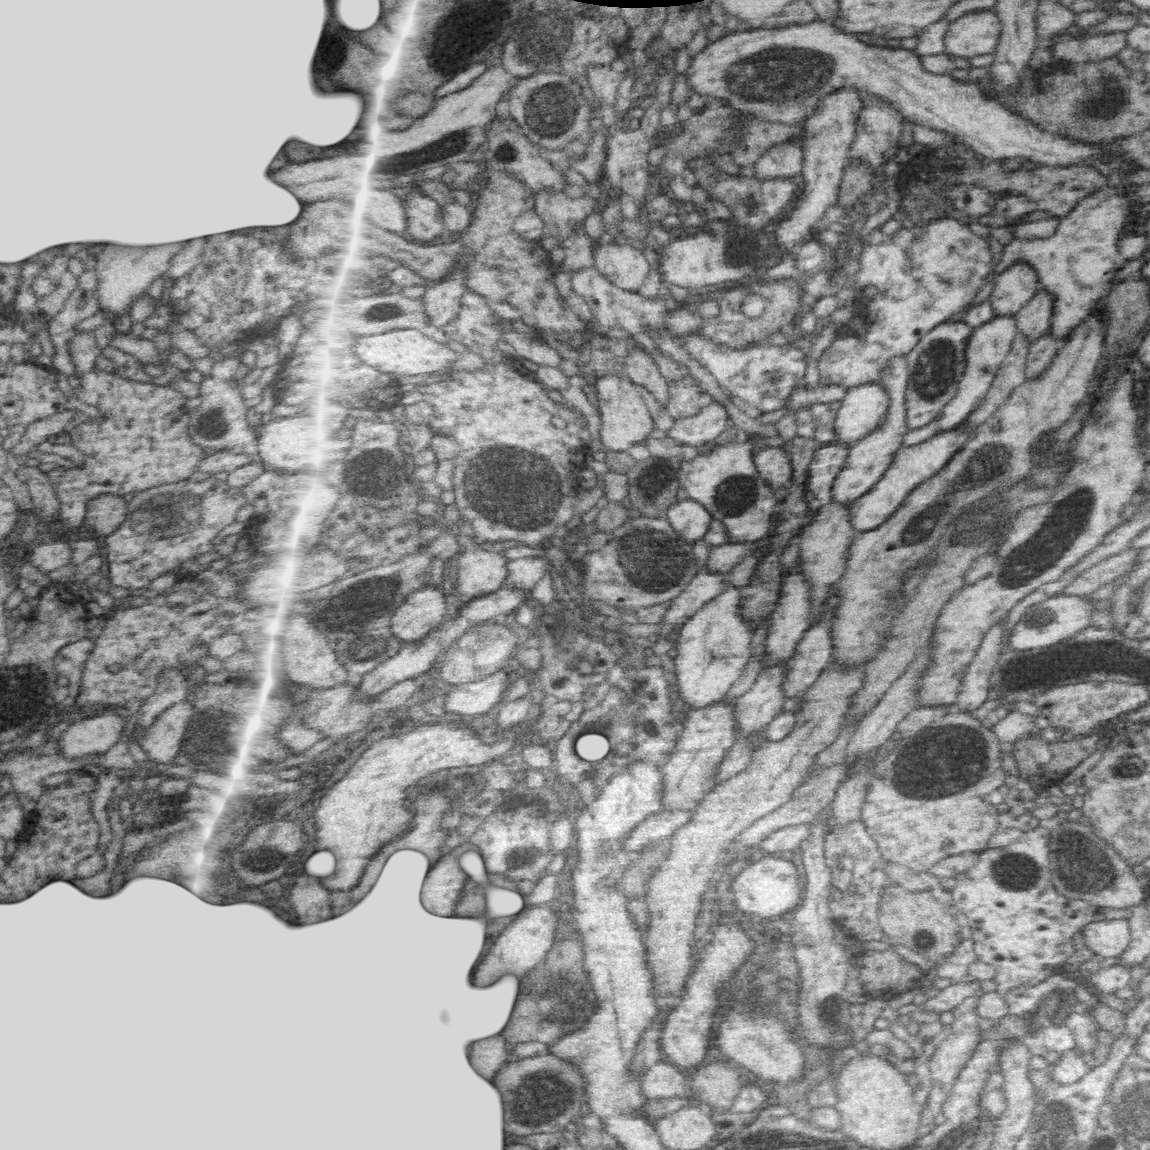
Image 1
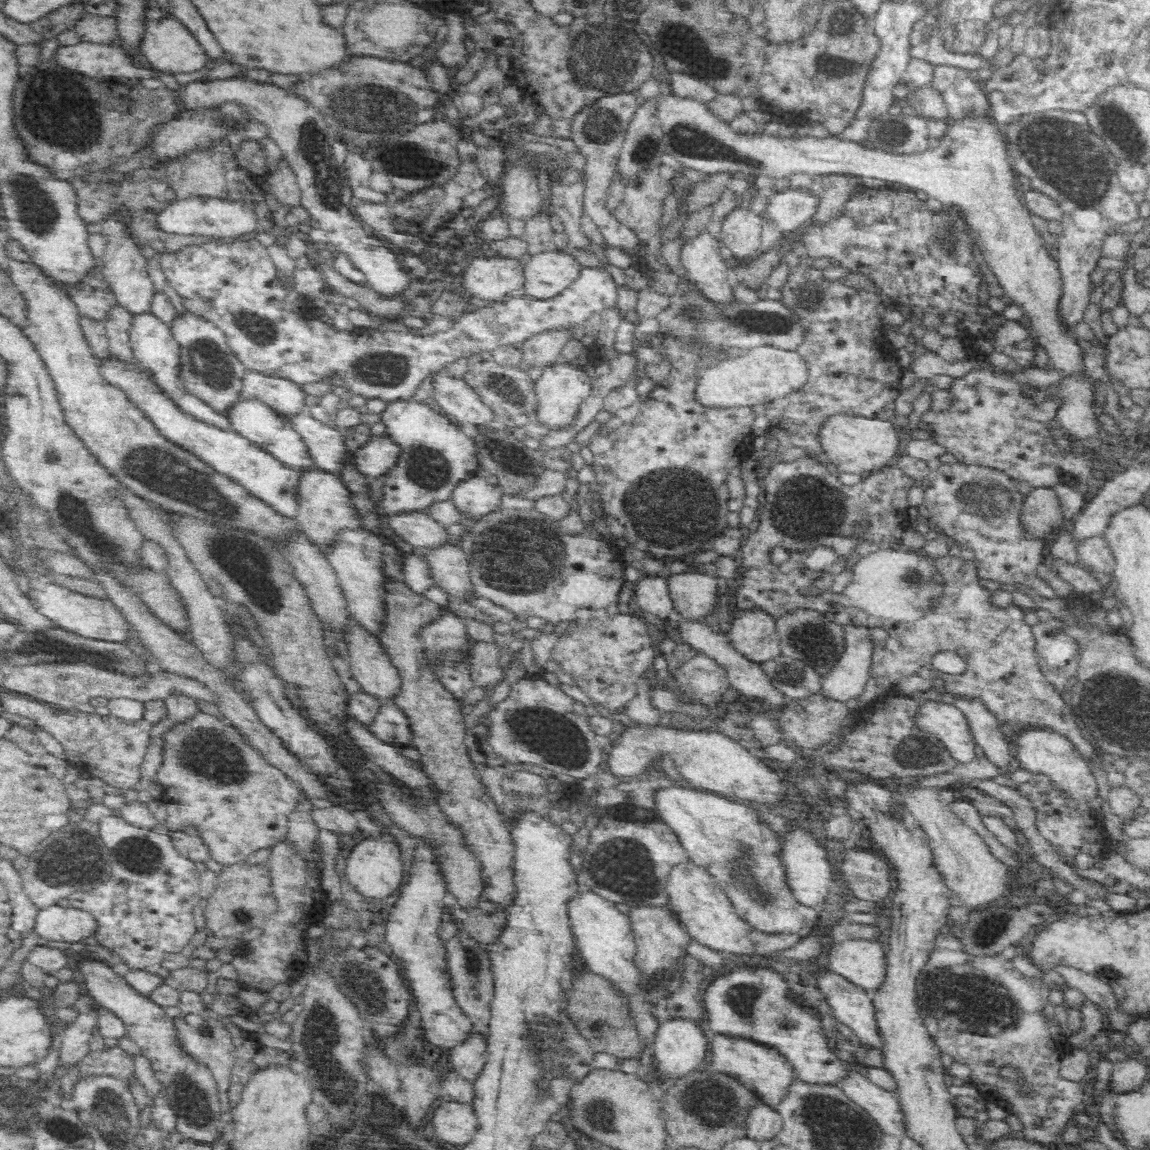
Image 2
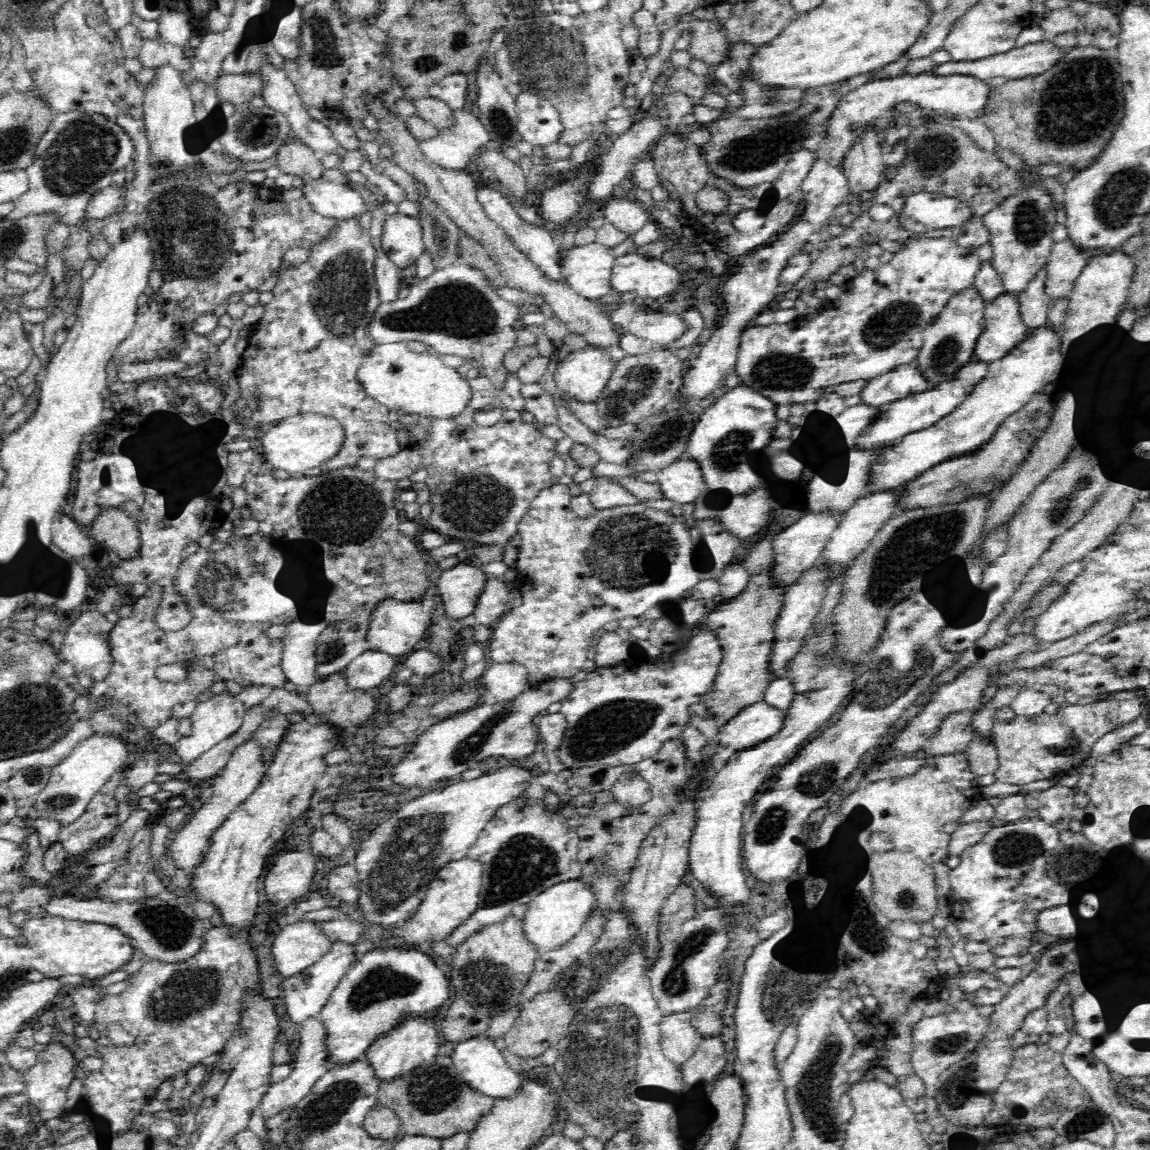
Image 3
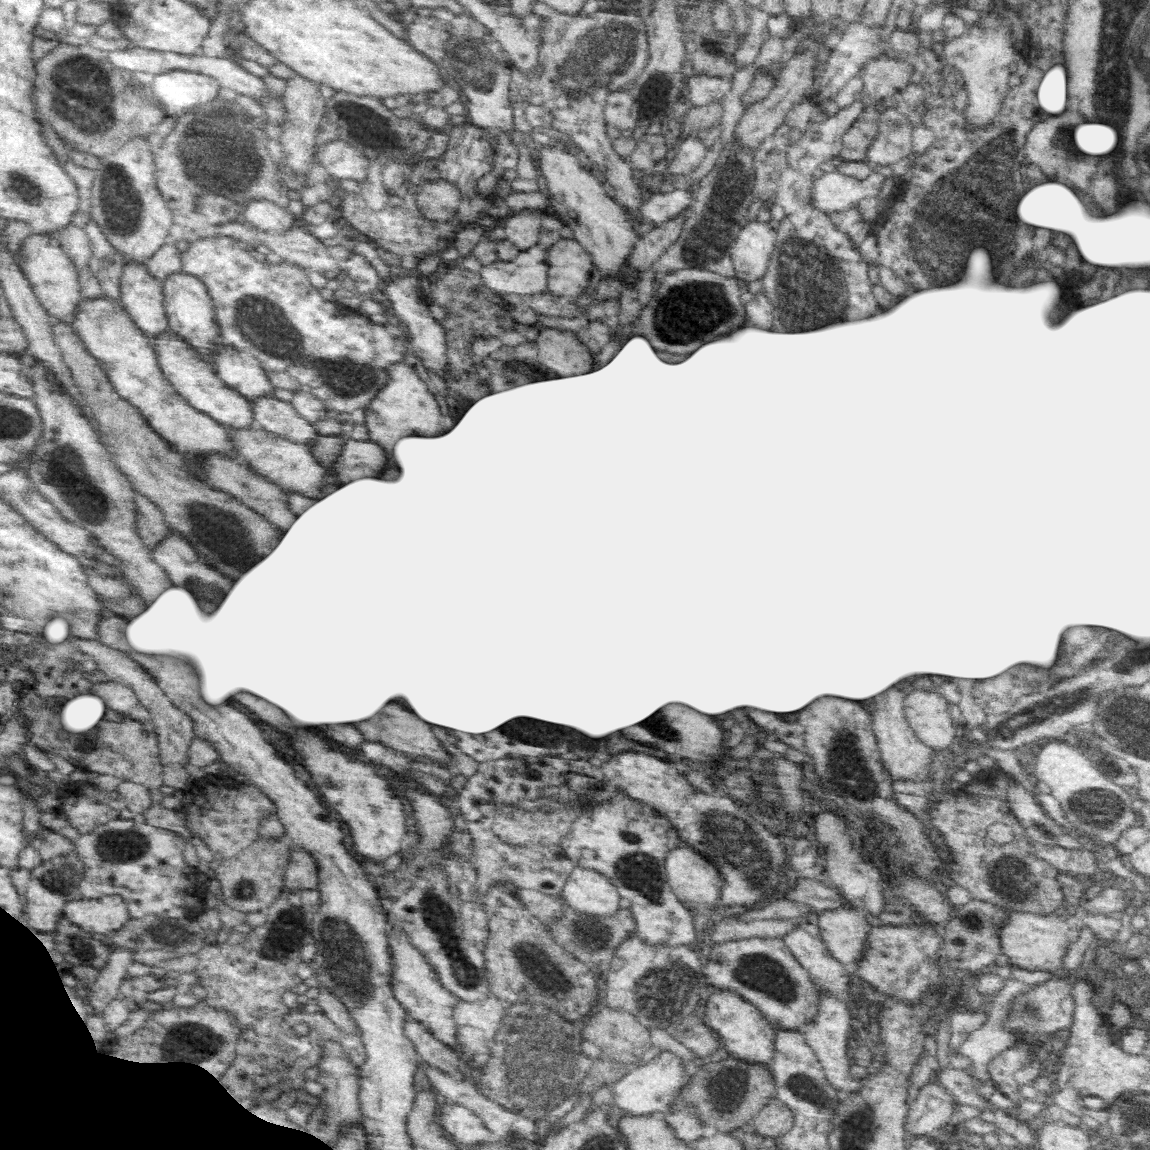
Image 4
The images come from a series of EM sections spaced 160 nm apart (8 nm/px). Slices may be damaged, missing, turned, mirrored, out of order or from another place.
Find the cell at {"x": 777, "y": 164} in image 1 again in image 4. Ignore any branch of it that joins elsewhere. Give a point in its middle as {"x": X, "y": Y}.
{"x": 342, "y": 162}

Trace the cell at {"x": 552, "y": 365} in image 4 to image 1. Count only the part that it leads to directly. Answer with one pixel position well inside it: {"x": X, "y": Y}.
{"x": 625, "y": 418}

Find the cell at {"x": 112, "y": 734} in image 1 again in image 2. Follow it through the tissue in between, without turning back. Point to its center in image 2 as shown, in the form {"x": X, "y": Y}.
{"x": 1040, "y": 750}

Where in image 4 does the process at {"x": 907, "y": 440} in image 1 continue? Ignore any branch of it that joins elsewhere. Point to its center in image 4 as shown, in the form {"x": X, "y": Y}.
{"x": 141, "y": 297}

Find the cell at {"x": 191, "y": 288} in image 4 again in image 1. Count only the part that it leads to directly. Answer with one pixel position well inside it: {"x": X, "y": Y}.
{"x": 936, "y": 369}

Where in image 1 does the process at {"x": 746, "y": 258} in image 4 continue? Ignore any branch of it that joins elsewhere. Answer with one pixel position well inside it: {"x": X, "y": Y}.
{"x": 425, "y": 213}

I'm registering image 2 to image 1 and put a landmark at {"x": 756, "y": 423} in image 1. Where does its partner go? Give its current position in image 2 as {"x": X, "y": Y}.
{"x": 409, "y": 409}

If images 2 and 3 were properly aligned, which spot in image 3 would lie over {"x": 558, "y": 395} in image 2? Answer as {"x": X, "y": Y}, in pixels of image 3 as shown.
{"x": 591, "y": 395}

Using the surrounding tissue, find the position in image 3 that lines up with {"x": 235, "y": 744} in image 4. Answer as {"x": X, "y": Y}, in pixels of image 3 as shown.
{"x": 914, "y": 744}

